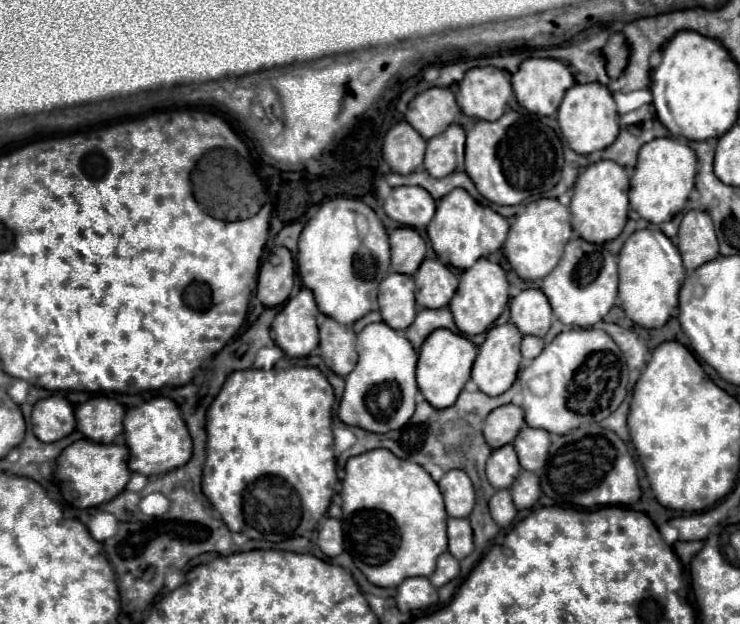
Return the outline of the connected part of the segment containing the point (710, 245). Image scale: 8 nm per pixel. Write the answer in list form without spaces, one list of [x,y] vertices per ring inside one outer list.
[[[705,211],[685,213],[685,217],[679,225],[677,247],[679,247],[683,265],[687,271],[693,271],[699,265],[703,265],[719,255],[719,243],[715,237],[713,221],[711,221],[711,217],[707,217]]]

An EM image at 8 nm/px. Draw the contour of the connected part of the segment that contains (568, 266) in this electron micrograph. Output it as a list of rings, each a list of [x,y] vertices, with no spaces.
[[[575,237],[565,245],[565,253],[559,265],[543,279],[541,291],[547,295],[549,305],[559,321],[563,321],[565,325],[591,327],[599,323],[615,305],[617,257],[611,255],[603,245]]]

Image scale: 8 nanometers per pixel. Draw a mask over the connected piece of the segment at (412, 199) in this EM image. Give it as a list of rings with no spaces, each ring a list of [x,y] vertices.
[[[395,187],[383,209],[401,225],[425,229],[435,213],[435,201],[423,187]]]

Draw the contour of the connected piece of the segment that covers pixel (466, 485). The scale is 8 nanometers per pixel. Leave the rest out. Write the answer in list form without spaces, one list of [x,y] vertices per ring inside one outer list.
[[[459,469],[447,471],[439,481],[439,489],[445,497],[449,517],[469,517],[475,505],[475,491],[465,471]]]

